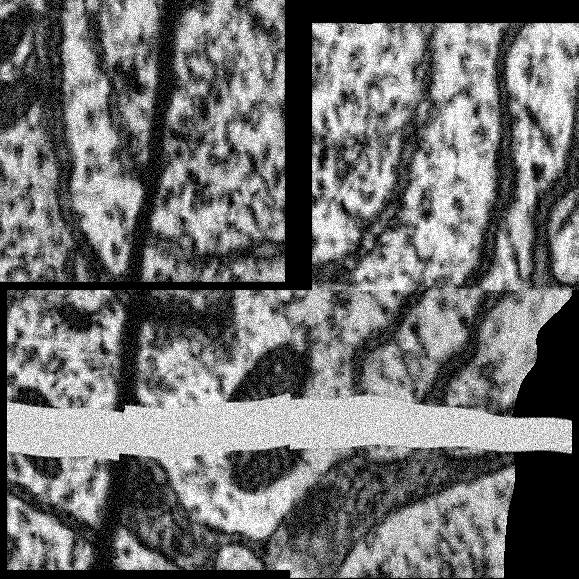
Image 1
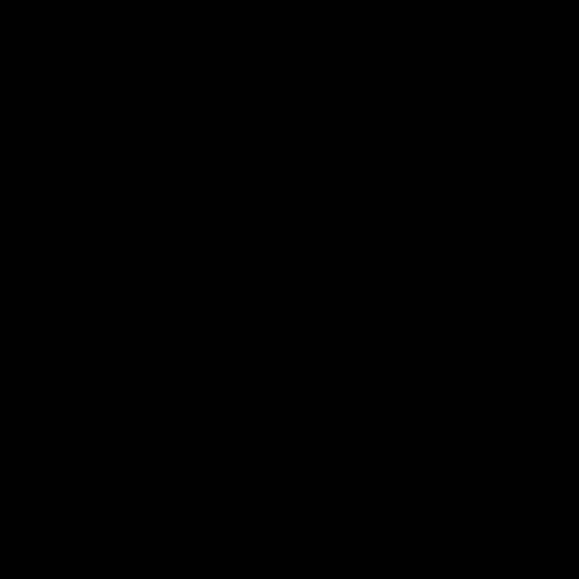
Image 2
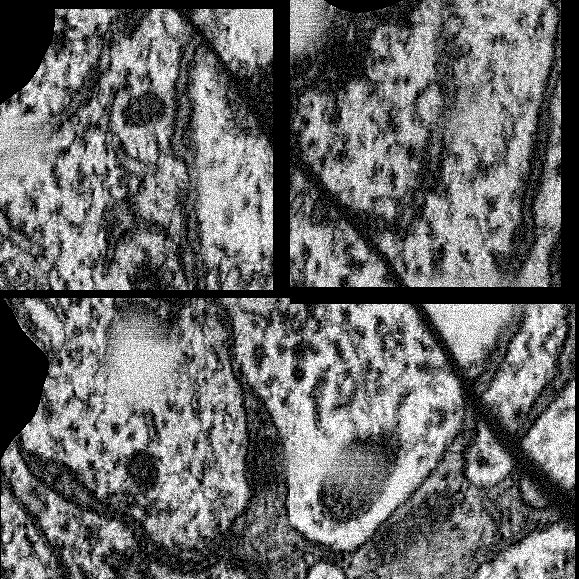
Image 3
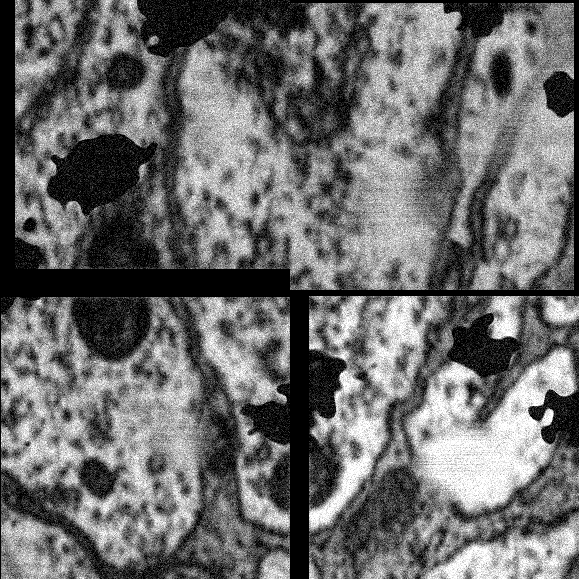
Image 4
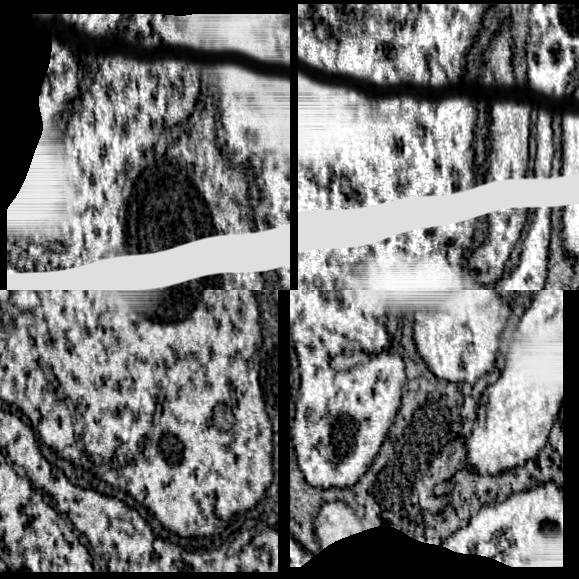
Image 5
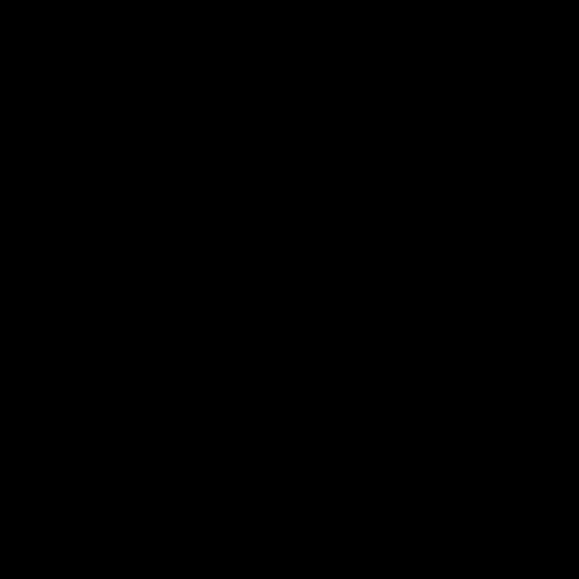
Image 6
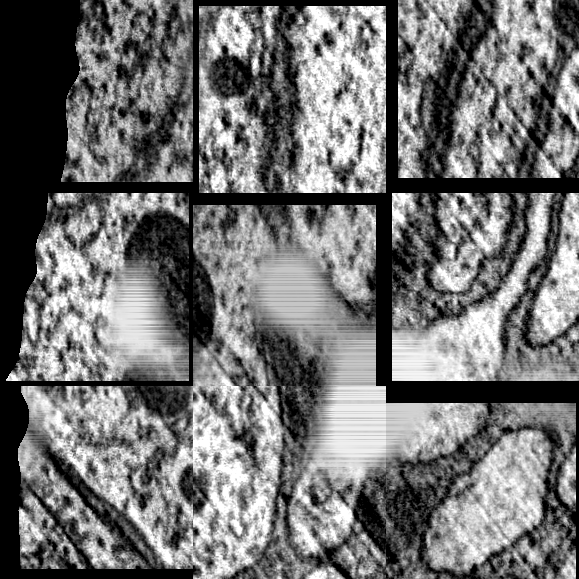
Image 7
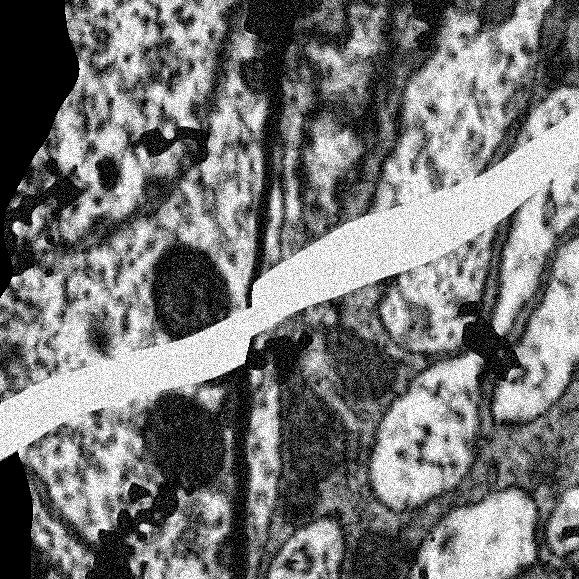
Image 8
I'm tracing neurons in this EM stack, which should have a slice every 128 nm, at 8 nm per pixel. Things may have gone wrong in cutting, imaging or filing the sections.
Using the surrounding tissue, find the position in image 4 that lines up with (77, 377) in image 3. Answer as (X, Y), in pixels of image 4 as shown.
(20, 379)

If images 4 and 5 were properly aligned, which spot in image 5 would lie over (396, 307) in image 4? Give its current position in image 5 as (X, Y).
(443, 244)

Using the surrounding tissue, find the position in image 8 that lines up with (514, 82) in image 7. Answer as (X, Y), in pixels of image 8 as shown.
(491, 113)

